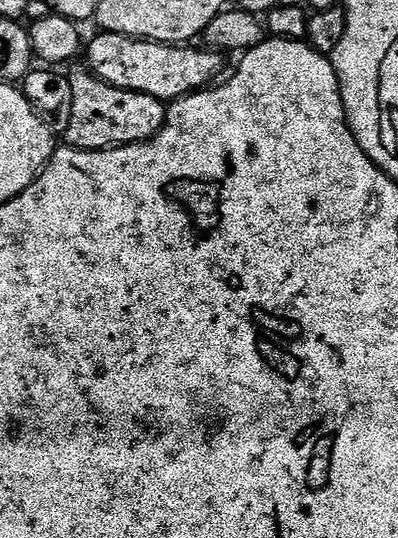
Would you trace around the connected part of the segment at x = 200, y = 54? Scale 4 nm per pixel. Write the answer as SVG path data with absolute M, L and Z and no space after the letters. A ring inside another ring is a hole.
M100 31L97 34L89 45L87 42L86 65L107 85L138 91L171 103L190 93L199 93L221 80L220 72L224 69L225 58L207 47L192 49L196 47L163 45L161 41L141 41L139 37L127 37L121 33Z

